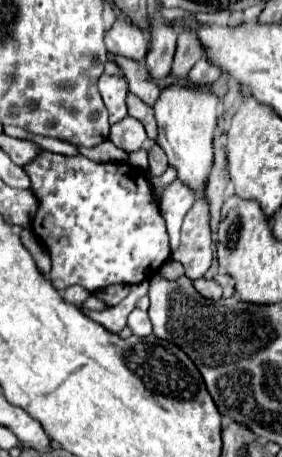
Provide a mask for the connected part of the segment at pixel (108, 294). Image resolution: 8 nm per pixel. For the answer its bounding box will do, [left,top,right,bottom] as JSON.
[94,284,130,306]

